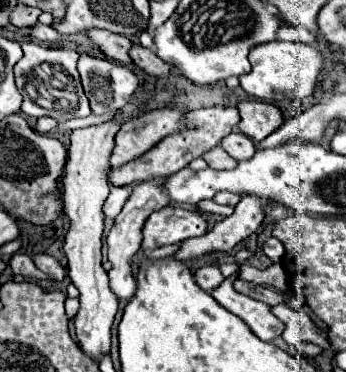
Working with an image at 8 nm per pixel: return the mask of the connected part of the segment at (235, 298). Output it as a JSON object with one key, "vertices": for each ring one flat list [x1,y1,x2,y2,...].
{"vertices":[[239,275,225,279,217,289,211,291,211,297,225,307,227,311,231,311,233,315,241,317,247,327,261,339,261,341,273,341,275,337,279,337,285,329,283,321,279,321,273,313,271,307,265,303,259,303,255,299,249,299,247,295,241,295,233,289,233,281]]}

